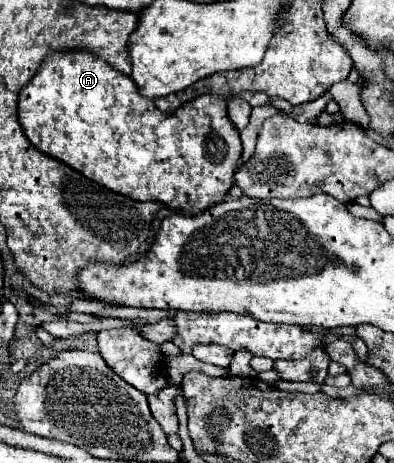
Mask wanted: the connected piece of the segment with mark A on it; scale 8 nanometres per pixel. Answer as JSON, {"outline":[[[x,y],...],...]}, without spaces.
{"outline":[[[56,51],[52,53],[40,67],[40,73],[20,91],[20,101],[18,101],[18,119],[20,119],[20,125],[24,129],[24,135],[28,137],[28,141],[42,153],[66,163],[68,167],[76,169],[78,173],[82,173],[84,177],[88,177],[90,181],[114,191],[114,193],[120,193],[124,197],[130,197],[134,201],[158,201],[170,209],[176,209],[176,211],[182,211],[182,213],[202,213],[206,211],[210,205],[214,203],[220,203],[230,187],[234,185],[234,171],[236,167],[240,165],[240,157],[242,157],[242,143],[240,143],[240,133],[238,129],[230,123],[230,119],[226,117],[226,101],[220,97],[220,95],[202,95],[202,97],[196,97],[192,99],[190,103],[186,103],[184,107],[180,107],[178,111],[174,113],[164,113],[160,111],[152,99],[146,99],[138,93],[138,87],[136,83],[122,75],[120,71],[112,69],[106,61],[94,57],[92,53],[88,51]]]}

